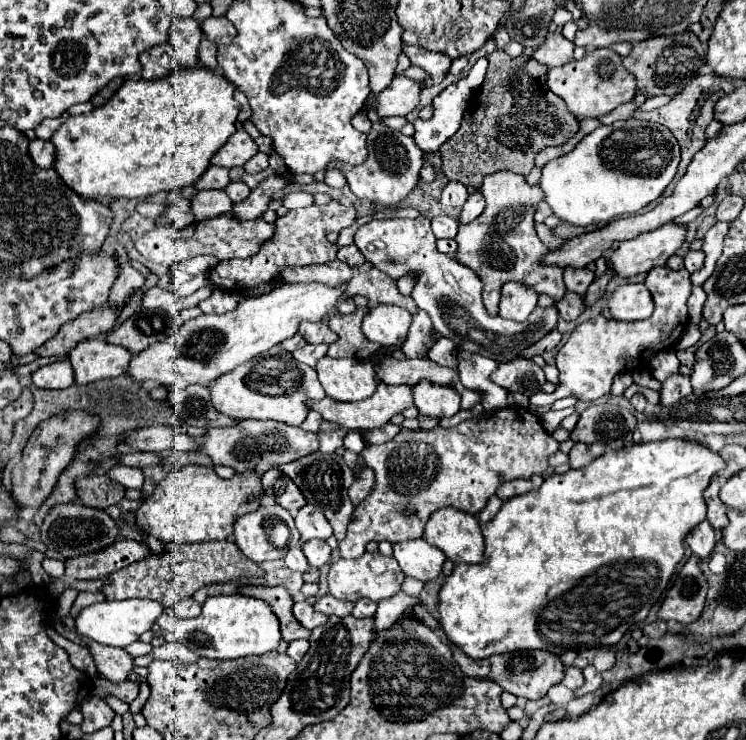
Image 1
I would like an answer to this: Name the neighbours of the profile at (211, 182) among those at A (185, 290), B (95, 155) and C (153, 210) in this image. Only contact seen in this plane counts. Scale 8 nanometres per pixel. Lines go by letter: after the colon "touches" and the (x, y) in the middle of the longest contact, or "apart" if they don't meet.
A: apart
B: touches (201, 175)
C: apart

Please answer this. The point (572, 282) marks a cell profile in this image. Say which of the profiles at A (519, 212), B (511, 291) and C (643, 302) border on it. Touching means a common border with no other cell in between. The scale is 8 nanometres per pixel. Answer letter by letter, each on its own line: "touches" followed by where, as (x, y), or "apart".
A: touches (563, 279)
B: apart
C: apart

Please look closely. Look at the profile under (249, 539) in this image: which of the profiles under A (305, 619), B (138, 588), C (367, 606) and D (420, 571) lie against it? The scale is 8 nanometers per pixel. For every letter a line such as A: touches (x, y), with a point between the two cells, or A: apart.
A: apart
B: touches (242, 552)
C: apart
D: apart

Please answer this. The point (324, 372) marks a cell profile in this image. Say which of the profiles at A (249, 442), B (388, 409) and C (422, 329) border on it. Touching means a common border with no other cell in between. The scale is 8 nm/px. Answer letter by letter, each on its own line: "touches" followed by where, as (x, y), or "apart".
A: apart
B: touches (354, 401)
C: apart

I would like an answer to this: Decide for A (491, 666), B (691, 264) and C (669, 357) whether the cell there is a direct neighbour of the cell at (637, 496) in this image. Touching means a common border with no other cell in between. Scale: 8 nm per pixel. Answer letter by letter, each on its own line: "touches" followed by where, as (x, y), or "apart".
A: touches (502, 652)
B: apart
C: apart

